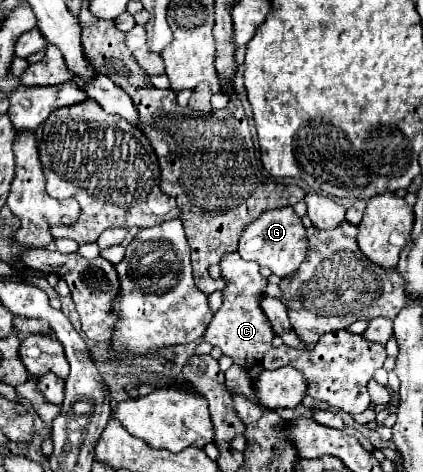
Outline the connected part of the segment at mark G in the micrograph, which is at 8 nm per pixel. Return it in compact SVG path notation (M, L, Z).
M293 206L263 212L253 224L247 226L239 240L239 254L243 260L255 260L281 278L291 276L301 266L301 262L305 260L305 252L307 232L305 226L301 224L301 218L295 214Z

